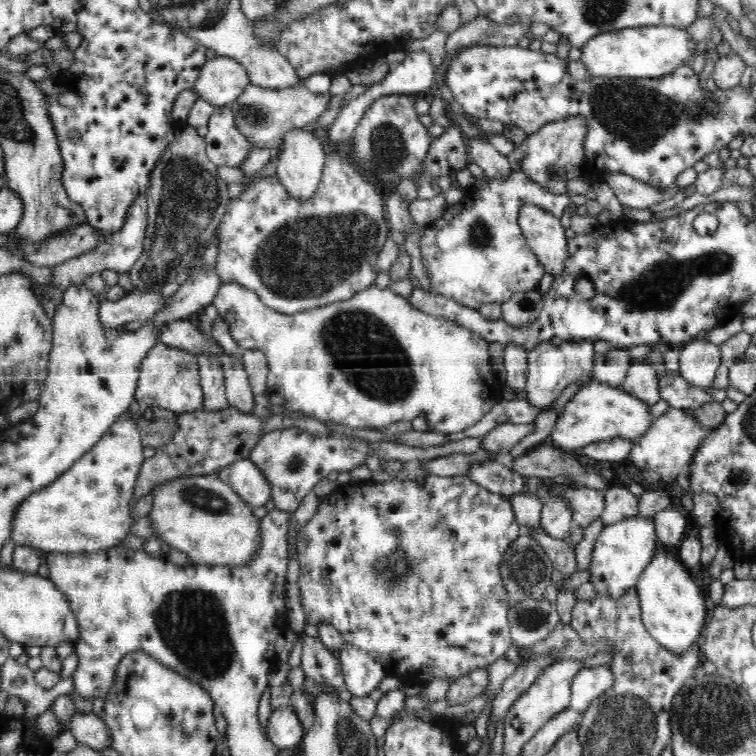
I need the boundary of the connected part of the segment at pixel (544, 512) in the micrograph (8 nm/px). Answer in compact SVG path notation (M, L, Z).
M547 496L542 503L540 527L552 538L566 539L573 523L572 511L566 499Z

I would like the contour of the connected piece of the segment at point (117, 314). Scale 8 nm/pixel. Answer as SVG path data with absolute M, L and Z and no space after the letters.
M134 288L120 300L99 302L98 314L101 324L109 329L123 327L127 322L136 320L146 322L154 319L166 306L166 298L161 293L140 292Z

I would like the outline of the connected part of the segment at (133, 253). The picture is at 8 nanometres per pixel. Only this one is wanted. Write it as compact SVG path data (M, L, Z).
M144 194L134 200L134 204L128 208L128 216L122 228L116 233L112 233L106 241L100 243L93 251L81 254L65 263L60 263L51 267L51 277L53 286L62 292L70 284L83 284L84 278L90 274L102 274L104 270L113 270L117 273L129 272L132 265L140 258L142 246L144 246L144 230L147 226L147 198Z

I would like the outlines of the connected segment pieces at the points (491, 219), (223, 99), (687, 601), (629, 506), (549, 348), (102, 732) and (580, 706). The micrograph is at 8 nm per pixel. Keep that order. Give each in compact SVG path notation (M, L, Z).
M512 170L508 178L488 178L488 182L478 190L467 191L470 208L462 206L461 202L456 203L452 226L438 218L432 225L425 226L418 242L432 290L473 309L484 304L503 303L516 292L539 288L546 272L518 224L524 204L530 201L535 207L559 218L572 205L568 195L552 194L518 170Z
M214 56L206 60L194 91L200 98L216 106L229 106L236 102L252 81L249 72L233 58Z
M657 546L657 554L638 579L634 591L641 607L642 622L660 646L678 656L700 648L699 641L709 616L706 600L702 597L700 586L694 582L676 553Z
M608 486L604 490L605 512L601 521L605 526L620 520L634 517L638 512L638 497L630 493L627 488Z
M555 341L539 343L537 347L527 354L527 386L526 401L530 405L544 408L555 402L564 389L571 384L578 383L580 386L593 383L593 369L596 360L594 343L582 341L567 343L566 341Z
M77 712L65 730L72 732L78 743L87 744L94 750L112 748L112 733L110 733L108 725L94 712Z
M591 667L580 670L572 680L570 707L582 718L582 712L592 701L602 696L614 684L614 673L604 667Z

